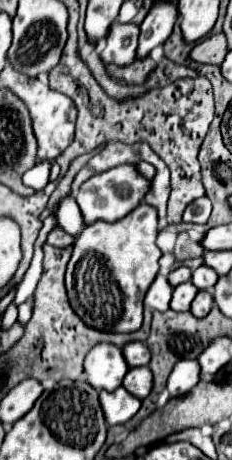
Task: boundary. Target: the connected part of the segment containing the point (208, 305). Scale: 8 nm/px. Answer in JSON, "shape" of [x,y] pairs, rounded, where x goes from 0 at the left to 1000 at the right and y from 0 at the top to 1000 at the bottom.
{"shape":[[[862,633],[845,646],[836,646],[836,663],[828,663],[828,672],[819,672],[819,680],[836,685],[836,689],[888,689],[897,680],[905,680],[905,672],[914,672],[914,641],[897,637],[897,633]]]}

